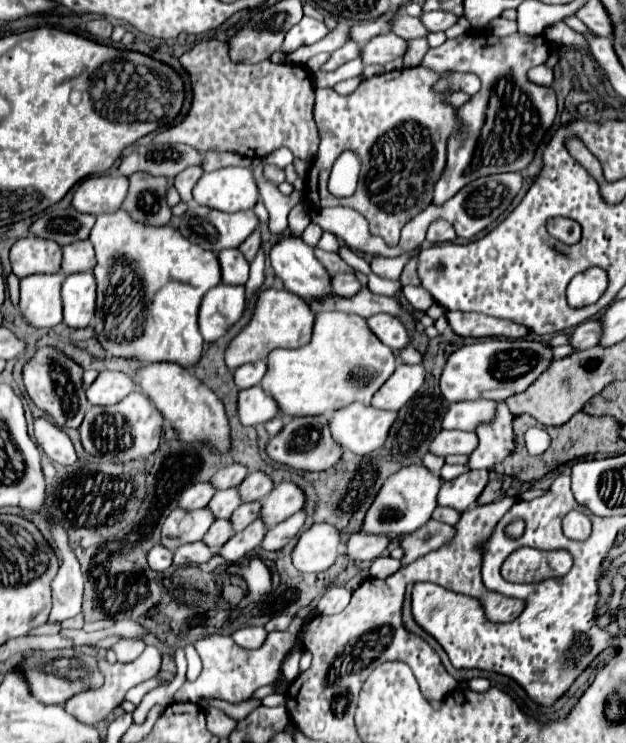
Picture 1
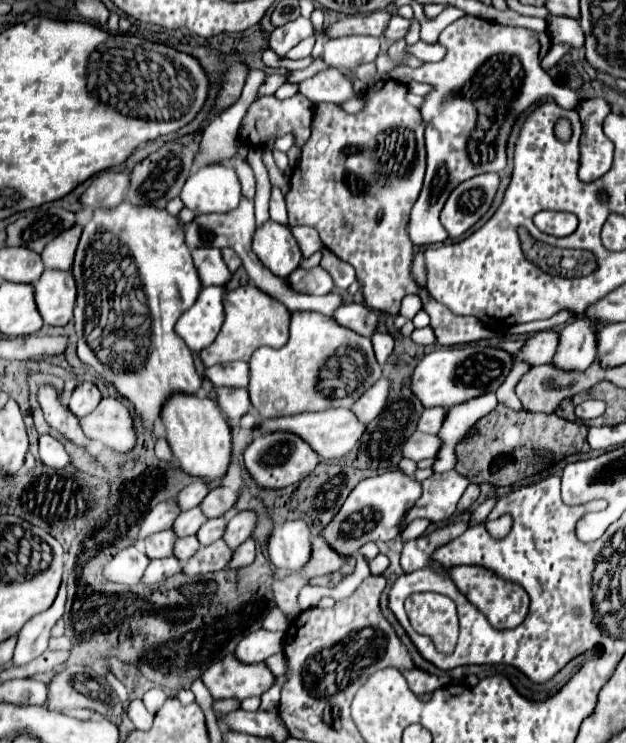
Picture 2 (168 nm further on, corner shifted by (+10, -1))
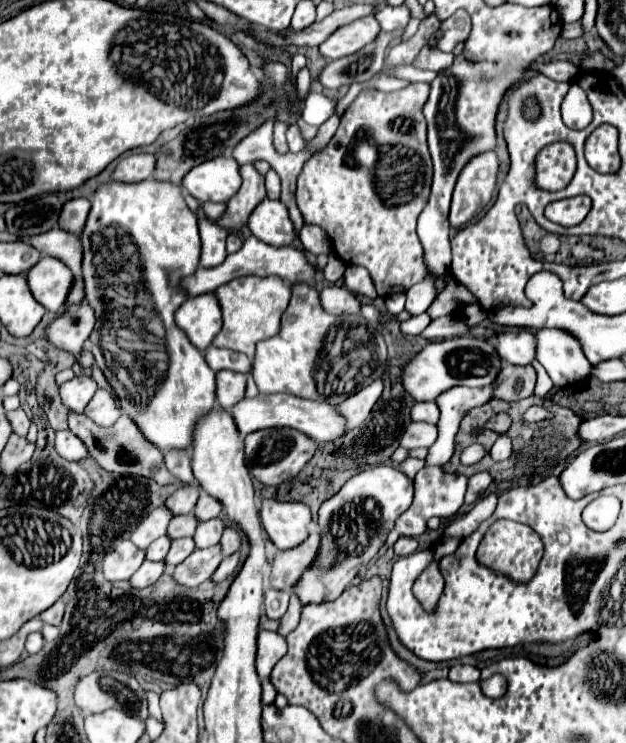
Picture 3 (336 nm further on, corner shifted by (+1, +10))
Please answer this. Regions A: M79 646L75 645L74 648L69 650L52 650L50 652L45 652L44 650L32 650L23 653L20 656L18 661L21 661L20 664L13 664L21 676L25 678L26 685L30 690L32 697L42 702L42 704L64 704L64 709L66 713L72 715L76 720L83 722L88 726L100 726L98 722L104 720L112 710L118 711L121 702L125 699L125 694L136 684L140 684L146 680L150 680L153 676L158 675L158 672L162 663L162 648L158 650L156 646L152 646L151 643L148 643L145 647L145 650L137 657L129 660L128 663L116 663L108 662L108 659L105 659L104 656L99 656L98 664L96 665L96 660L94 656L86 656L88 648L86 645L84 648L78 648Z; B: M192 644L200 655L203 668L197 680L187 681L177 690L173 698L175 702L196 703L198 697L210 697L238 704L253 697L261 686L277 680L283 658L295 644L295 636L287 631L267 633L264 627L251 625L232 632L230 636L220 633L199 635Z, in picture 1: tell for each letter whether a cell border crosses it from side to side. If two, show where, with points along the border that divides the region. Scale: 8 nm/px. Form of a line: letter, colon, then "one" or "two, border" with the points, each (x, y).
A: two, border (97, 665), (102, 682), (97, 686), (88, 686), (85, 689), (79, 690), (63, 703)
B: two, border (267, 633), (261, 644), (255, 648), (242, 647), (228, 637)

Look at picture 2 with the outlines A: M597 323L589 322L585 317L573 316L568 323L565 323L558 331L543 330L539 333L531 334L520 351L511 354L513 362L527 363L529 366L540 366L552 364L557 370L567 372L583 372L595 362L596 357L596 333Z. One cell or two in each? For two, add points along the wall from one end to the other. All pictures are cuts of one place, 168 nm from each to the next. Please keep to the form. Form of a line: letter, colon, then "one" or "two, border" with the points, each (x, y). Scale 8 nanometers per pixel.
A: two, border (557, 333), (556, 347), (549, 360), (550, 362)

